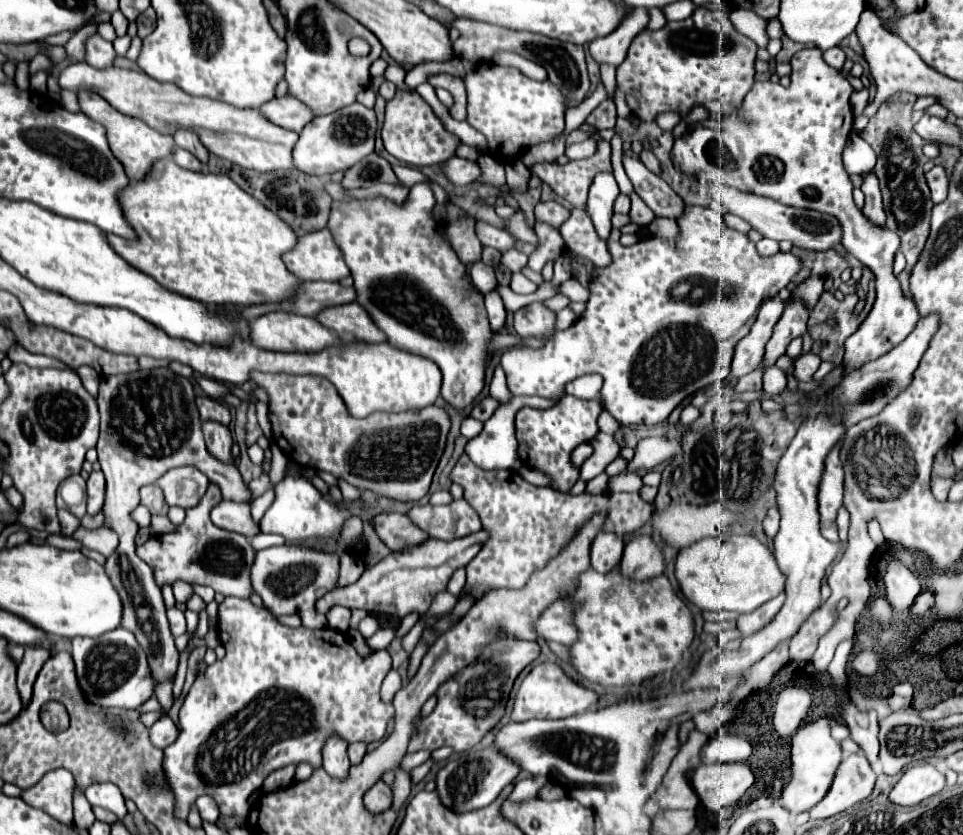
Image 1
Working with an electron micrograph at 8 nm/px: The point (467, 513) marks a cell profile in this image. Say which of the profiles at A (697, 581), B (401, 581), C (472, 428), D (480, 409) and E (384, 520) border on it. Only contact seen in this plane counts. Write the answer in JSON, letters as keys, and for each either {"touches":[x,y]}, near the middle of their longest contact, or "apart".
{"A":"apart","B":{"touches":[454,538]},"C":"apart","D":"apart","E":{"touches":[418,527]}}

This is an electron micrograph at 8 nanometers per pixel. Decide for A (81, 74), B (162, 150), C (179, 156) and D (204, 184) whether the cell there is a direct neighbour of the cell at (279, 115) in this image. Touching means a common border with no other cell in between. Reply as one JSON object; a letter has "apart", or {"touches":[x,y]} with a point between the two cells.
{"A":{"touches":[275,123]},"B":"apart","C":"apart","D":"apart"}

